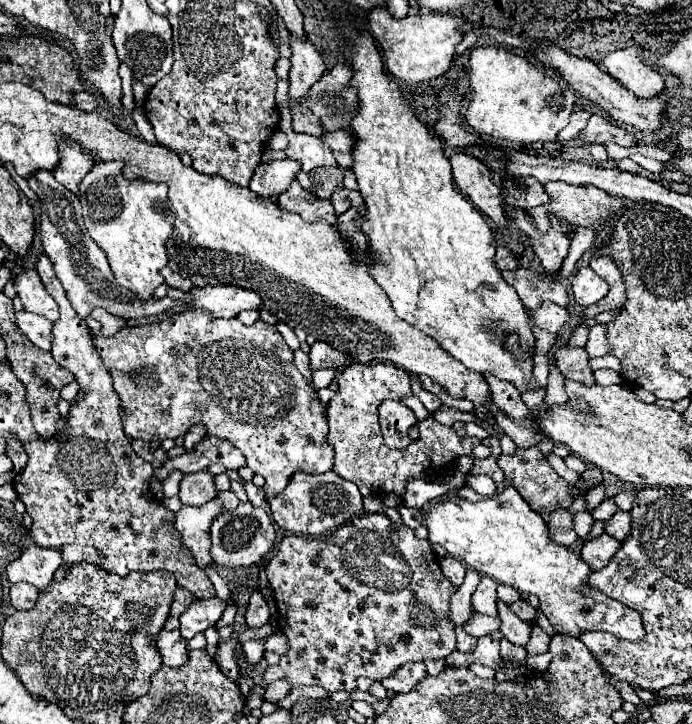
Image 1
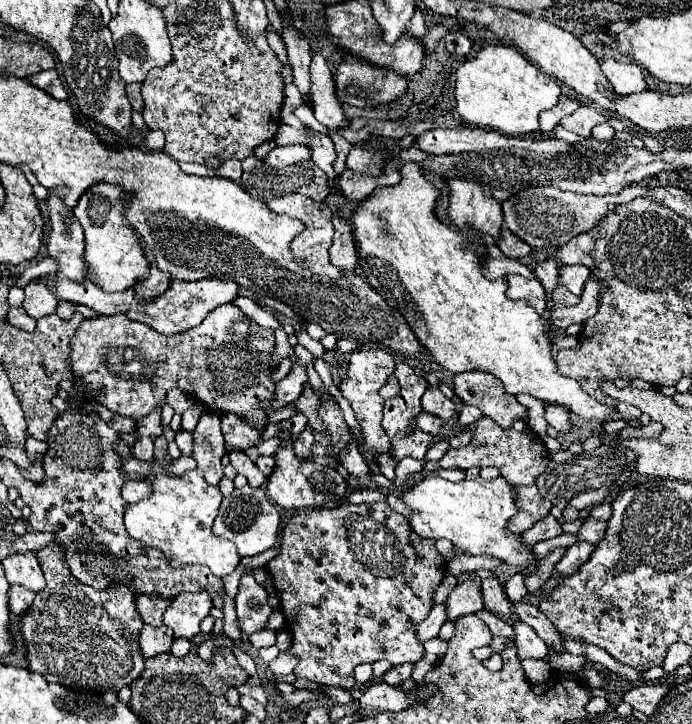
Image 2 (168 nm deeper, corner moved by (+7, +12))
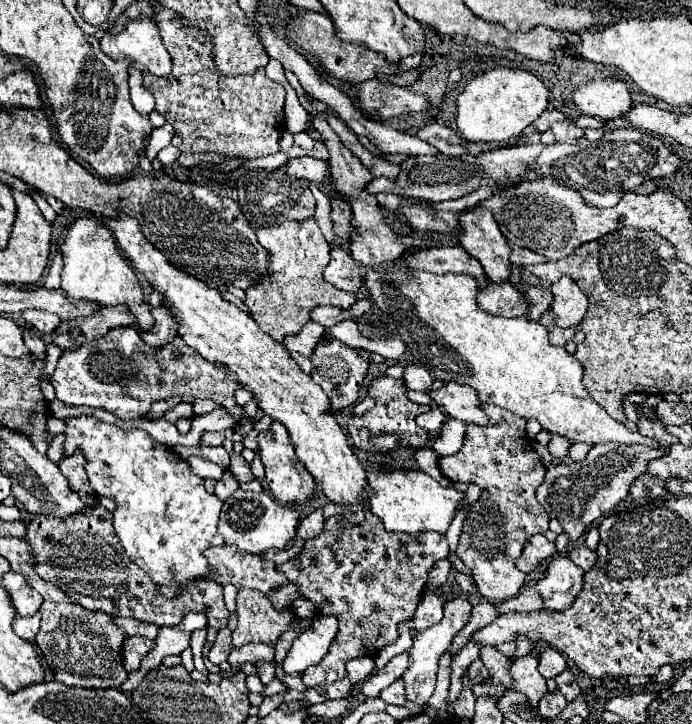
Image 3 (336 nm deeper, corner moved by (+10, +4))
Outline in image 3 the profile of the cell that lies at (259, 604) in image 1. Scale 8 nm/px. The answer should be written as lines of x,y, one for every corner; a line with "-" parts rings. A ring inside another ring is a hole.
239,590
237,596
239,624
233,630
233,646
239,648
247,642
275,642
285,630
289,630
295,618
293,610
277,612
261,592

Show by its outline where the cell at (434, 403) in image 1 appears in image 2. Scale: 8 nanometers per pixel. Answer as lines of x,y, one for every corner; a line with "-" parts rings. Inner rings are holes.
396,364
396,370
394,370
394,376
400,380
400,392
392,398
386,400
384,404
384,418
382,418
382,428
386,430
388,438
390,438
390,450
382,454
382,460
378,458
378,464
380,464
380,472
388,478
388,480
394,480
394,468
398,464
398,460
410,456
410,458
416,458
416,460
424,460
426,456
426,450
428,446
432,444
432,436
428,432
412,432
410,428
410,422
422,412
422,406
420,406
420,398
422,394
426,392
426,380
422,376
418,376
408,364

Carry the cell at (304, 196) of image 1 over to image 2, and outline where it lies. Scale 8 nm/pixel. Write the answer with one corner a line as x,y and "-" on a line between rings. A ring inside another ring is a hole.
286,194
286,196
280,196
280,198
274,198
268,202
268,208
276,214
286,214
290,218
298,218
306,224
304,232
300,232
294,240
292,240
292,256
294,260
308,268
310,272
318,274
318,276
328,276
332,280
340,280
344,274
334,268
328,260
328,248
330,248
330,242
332,242
332,234
334,234
334,224
332,224
332,212
330,208
324,204
324,202
312,202
308,200
306,196
302,194

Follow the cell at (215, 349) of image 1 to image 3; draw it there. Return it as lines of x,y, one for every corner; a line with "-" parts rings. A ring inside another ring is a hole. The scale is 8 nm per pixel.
133,326
113,328
101,340
95,340
91,348
83,344
81,348
73,348
73,352
63,352
51,384
57,400
69,406
103,408
123,420
143,418
155,400
171,396
209,398
225,406
235,418
243,416
243,406
235,402
235,392
241,384
237,384
237,376
229,368
209,364
209,360
189,348
179,336
165,348
149,348

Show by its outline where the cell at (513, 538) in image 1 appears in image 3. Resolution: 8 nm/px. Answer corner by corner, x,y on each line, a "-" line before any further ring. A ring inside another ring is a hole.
369,466
367,474
373,496
369,502
369,508
375,516
379,516
389,532
407,532
407,534
419,534
419,532
441,532
445,534
451,526
451,520
455,516
457,506
463,502
465,494
455,490
453,486
441,486
437,480
433,480
429,474
417,470
417,472
379,472
377,468

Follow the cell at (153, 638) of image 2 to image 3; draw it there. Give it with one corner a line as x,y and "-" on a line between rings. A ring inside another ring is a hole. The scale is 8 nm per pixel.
131,636
125,640
123,650
125,650
125,670
135,672
141,666
141,660
147,656
149,648
153,648
153,642
141,638
141,636

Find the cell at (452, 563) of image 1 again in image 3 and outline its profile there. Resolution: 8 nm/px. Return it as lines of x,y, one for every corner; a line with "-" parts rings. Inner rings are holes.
535,534
525,542
525,548
521,552
521,556
517,558
517,568
521,568
521,572
529,574
533,572
537,566
541,566
543,560
555,556
555,544
549,542
543,534

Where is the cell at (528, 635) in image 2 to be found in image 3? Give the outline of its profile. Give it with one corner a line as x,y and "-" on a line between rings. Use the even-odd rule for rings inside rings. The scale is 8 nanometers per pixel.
531,652
521,656
521,658
515,658
509,672
513,676
513,690
519,690
523,692
527,698
529,698
529,706
535,708
539,698
547,692
547,686
545,686
545,678
539,674
539,660
537,656
533,656

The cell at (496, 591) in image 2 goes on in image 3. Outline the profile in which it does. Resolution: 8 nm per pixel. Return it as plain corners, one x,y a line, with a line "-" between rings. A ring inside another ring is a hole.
483,404
483,408
489,424
467,424
463,448
453,456
439,458
439,468
451,482
473,482
489,492
489,500
479,506
479,514
469,512
457,556
473,570
479,594
499,604
513,598
513,592
523,586
525,574
517,570
515,560
529,536
549,530
549,514
535,500
535,490
545,478
545,466
525,434
525,418
493,404

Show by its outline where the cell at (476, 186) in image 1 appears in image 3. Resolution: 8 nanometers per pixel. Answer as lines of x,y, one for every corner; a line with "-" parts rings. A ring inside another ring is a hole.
481,206
465,210
459,216
459,244
481,262
491,282
503,282
511,272
511,248
501,234
493,214

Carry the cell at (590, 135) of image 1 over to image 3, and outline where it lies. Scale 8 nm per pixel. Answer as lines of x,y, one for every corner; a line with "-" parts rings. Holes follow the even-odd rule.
567,118
563,122
553,124
551,130
559,142
575,142
577,138
583,138
583,128
579,128
573,118

